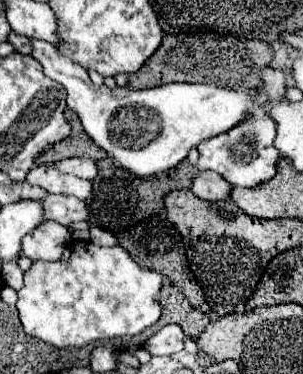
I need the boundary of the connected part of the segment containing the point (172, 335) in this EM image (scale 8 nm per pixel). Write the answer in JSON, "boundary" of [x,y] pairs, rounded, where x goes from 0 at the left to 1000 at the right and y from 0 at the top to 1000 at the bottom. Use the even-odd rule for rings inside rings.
{"boundary":[[[548,866],[475,920],[475,930],[502,952],[568,952],[607,930],[607,888],[587,866]]]}

